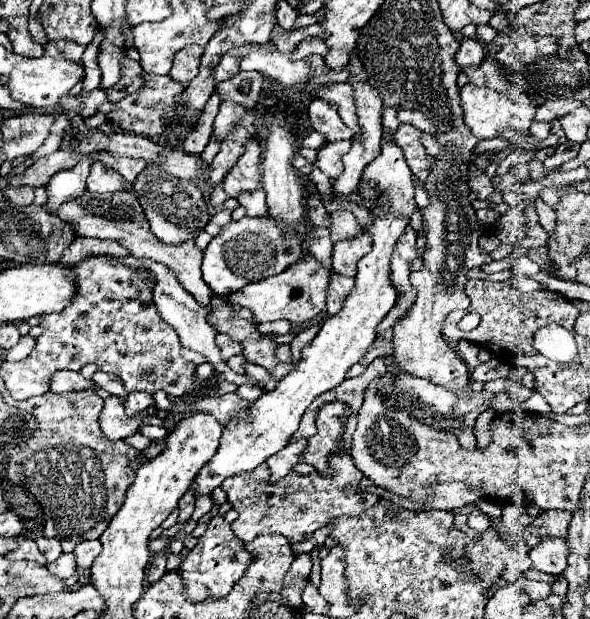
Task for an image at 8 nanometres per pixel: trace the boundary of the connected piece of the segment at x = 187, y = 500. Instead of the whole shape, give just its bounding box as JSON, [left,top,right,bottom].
[177,491,195,523]

